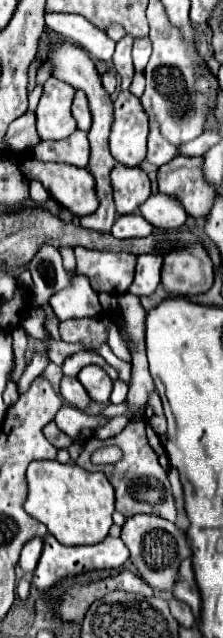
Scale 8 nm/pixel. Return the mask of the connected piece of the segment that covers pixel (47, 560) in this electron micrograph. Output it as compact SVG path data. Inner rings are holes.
M47 534L41 560L39 560L39 564L33 572L33 578L31 578L31 586L39 592L39 596L43 600L47 600L49 590L69 576L77 576L77 574L85 574L85 572L93 572L93 570L121 570L125 562L127 562L127 546L123 544L121 538L107 536L103 542L93 544L93 546L73 546L73 548L69 548L69 546L59 544L55 540L55 536Z

